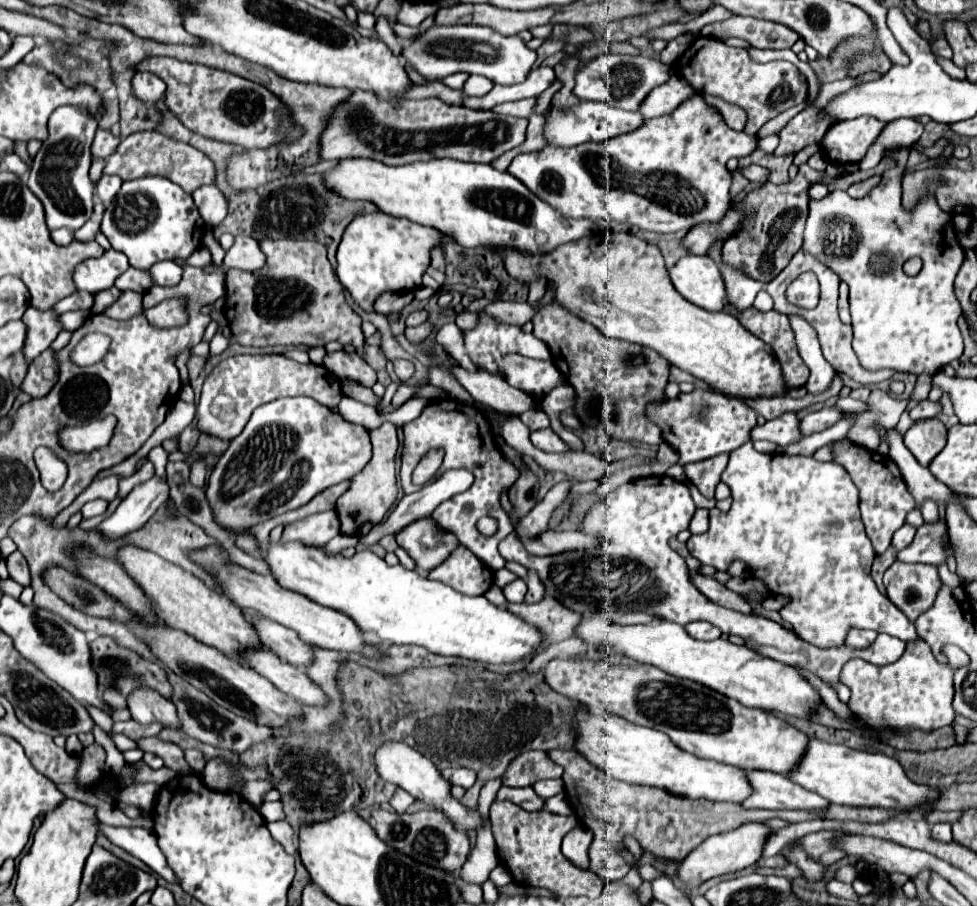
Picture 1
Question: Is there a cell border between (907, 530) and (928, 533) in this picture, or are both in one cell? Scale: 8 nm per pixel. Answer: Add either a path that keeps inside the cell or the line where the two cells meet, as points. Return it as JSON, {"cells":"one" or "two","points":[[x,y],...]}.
{"cells":"two","points":[[898,553],[911,544],[917,530]]}

